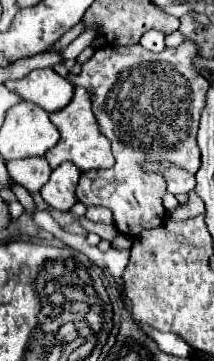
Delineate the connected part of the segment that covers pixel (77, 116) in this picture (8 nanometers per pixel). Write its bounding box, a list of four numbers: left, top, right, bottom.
[44,87,114,171]

